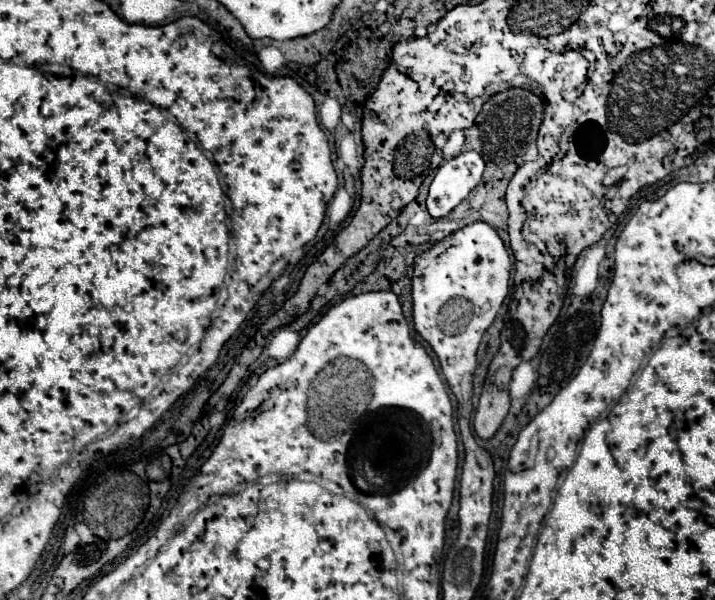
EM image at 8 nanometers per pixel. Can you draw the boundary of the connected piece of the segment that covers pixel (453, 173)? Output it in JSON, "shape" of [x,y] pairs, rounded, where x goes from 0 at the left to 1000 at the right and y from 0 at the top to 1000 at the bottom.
{"shape":[[[648,253],[625,267],[608,290],[600,327],[597,350],[606,363],[625,360],[653,323],[670,307],[678,283],[678,267],[670,253]]]}

